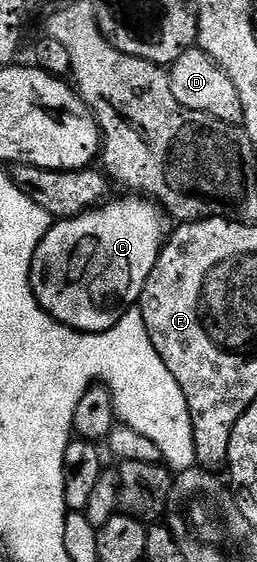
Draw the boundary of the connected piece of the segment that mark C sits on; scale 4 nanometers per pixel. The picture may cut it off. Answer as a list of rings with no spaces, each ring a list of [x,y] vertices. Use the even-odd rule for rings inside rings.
[[[128,194],[125,197],[125,200],[109,199],[107,202],[92,208],[89,212],[84,212],[81,216],[71,216],[69,220],[56,220],[52,229],[42,238],[42,242],[32,259],[29,280],[32,283],[32,292],[36,295],[36,301],[40,303],[42,310],[49,312],[58,323],[65,324],[76,332],[105,332],[110,330],[127,314],[129,308],[137,307],[142,290],[146,286],[146,278],[150,278],[150,270],[154,270],[154,266],[160,257],[160,249],[164,246],[166,239],[166,231],[164,232],[165,213],[147,198],[141,198],[136,194]]]

